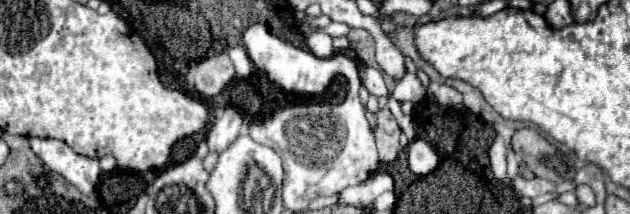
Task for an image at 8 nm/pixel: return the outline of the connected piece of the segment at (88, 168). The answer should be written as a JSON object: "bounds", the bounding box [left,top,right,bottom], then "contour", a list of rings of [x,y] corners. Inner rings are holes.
{"bounds":[29,138,99,194],"contour":[[[29,138],[33,152],[43,160],[47,168],[67,178],[79,192],[93,194],[99,182],[99,160],[73,152],[63,140],[53,138]]]}

